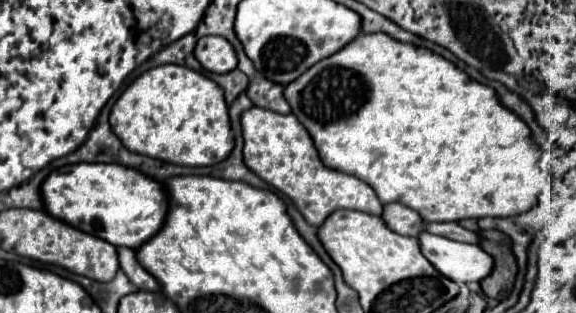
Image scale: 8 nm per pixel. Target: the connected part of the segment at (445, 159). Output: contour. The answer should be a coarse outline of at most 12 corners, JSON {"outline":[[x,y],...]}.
{"outline":[[385,33],[285,87],[325,167],[423,221],[529,211],[495,91]]}

